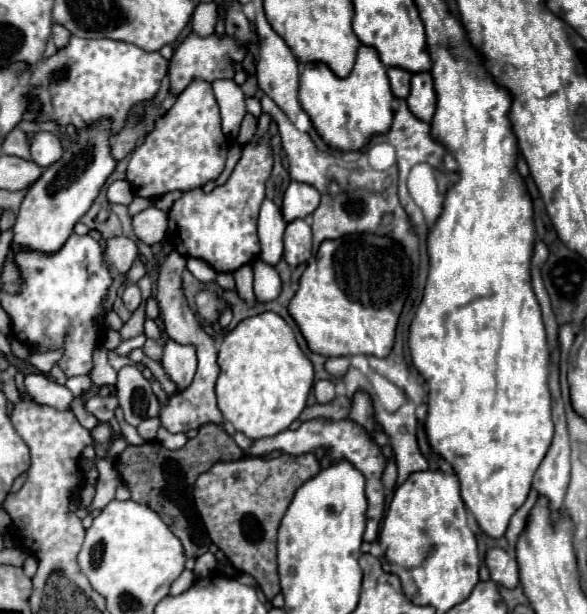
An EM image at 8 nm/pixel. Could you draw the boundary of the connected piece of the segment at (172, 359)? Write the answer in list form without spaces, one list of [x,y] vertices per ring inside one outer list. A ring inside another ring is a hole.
[[[167,339],[163,347],[161,365],[165,373],[175,381],[177,389],[183,391],[187,385],[191,385],[195,369],[197,369],[197,349],[195,345],[181,345],[177,341]]]

